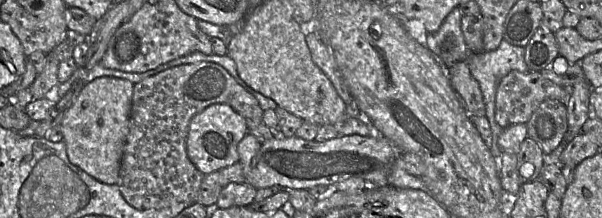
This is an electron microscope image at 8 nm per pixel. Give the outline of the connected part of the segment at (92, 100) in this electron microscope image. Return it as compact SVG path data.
M96 78L81 89L61 123L70 162L105 184L118 182L124 145L129 134L133 88L134 84L124 78Z

